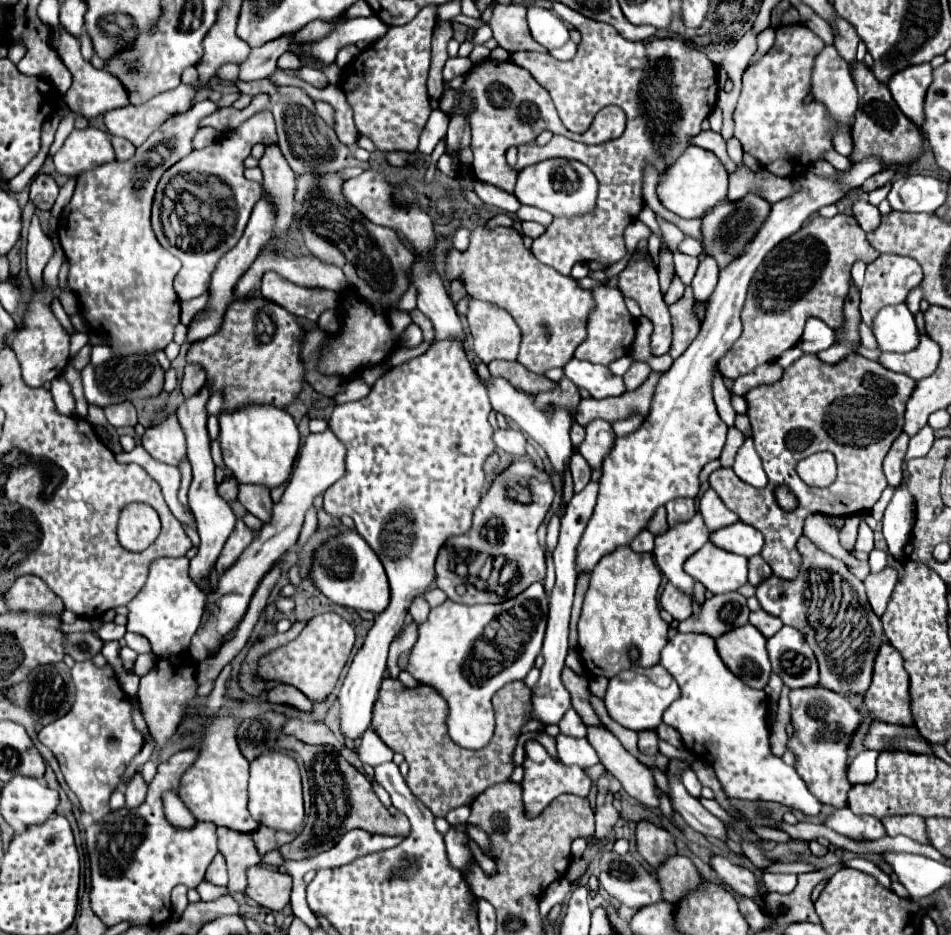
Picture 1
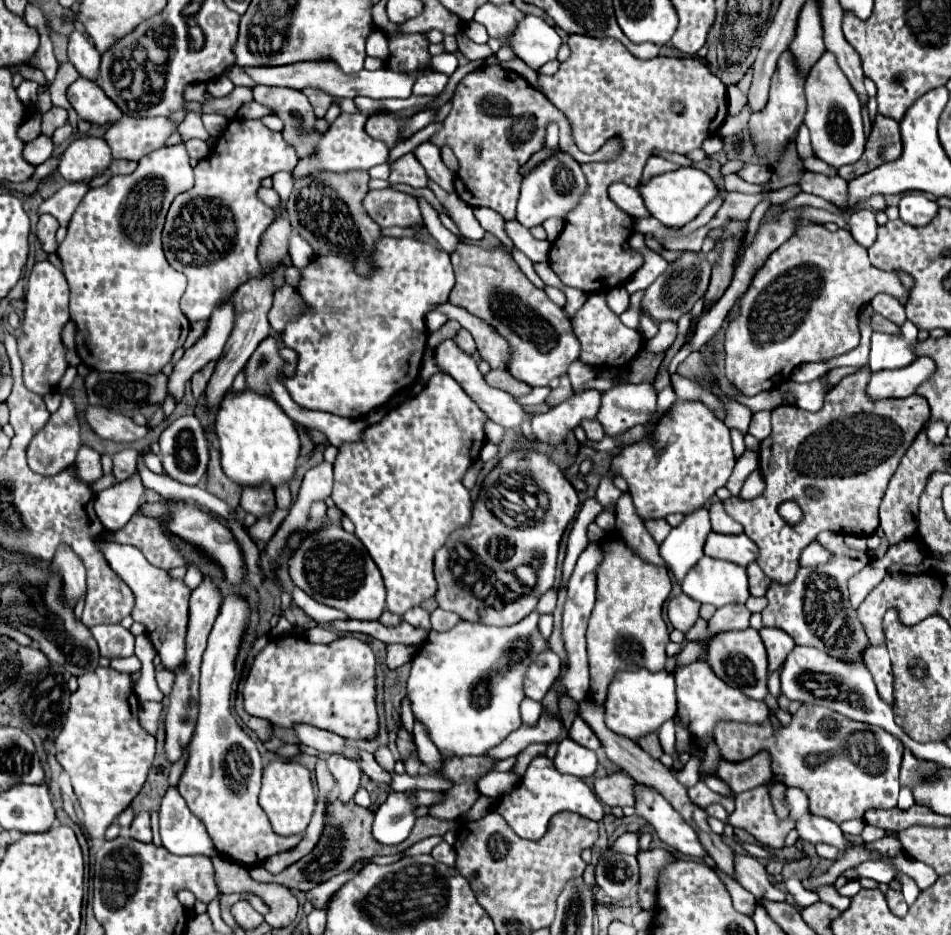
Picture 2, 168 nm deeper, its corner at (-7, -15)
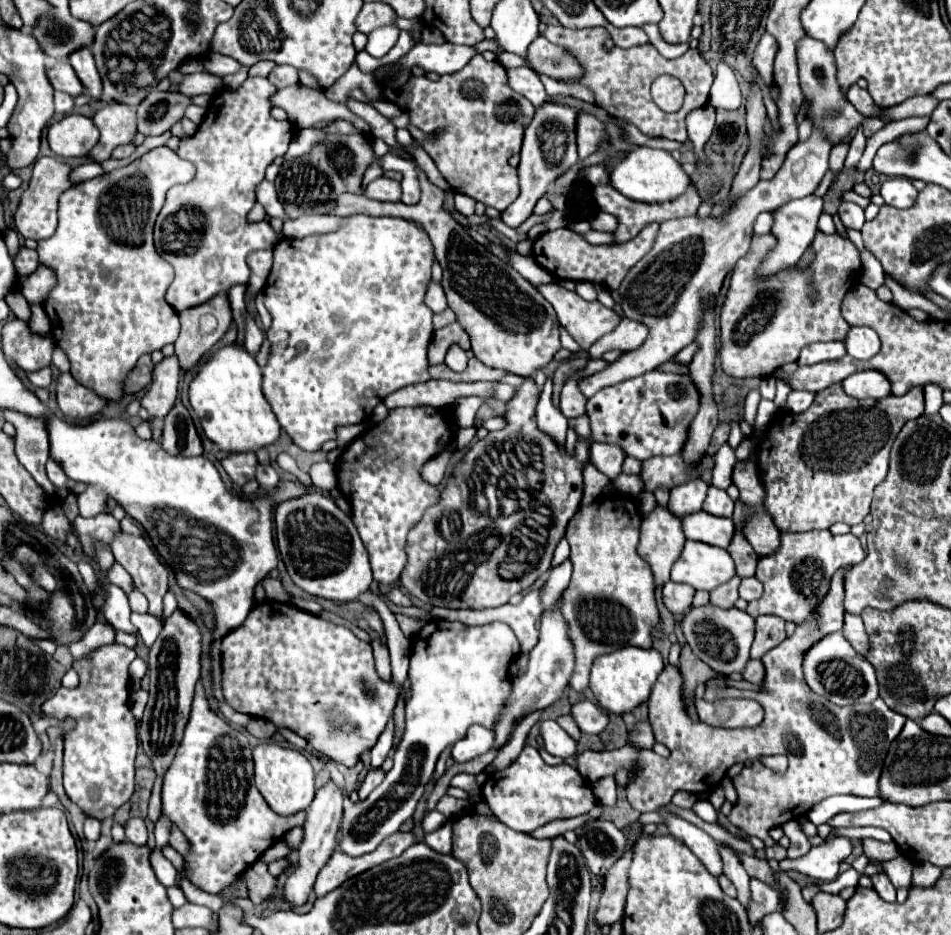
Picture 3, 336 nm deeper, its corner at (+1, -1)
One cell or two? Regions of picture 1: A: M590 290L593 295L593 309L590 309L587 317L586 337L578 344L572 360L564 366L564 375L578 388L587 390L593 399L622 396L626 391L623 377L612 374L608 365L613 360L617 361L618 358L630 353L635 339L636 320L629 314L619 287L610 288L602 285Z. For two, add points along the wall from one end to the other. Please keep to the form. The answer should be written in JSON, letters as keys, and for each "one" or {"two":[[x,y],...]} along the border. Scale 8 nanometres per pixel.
{"A":{"two":[[574,357],[591,362],[607,366]]}}

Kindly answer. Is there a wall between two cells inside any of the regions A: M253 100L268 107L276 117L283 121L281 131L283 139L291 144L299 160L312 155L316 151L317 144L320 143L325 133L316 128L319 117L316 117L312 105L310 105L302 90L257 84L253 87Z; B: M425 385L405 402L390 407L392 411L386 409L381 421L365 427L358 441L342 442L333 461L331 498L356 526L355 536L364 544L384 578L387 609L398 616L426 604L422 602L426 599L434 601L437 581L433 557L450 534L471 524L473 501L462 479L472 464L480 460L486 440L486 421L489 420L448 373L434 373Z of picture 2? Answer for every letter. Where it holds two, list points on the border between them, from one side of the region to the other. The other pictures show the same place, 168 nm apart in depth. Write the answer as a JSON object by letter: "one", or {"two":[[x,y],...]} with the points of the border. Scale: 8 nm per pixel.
{"A":"one","B":"one"}

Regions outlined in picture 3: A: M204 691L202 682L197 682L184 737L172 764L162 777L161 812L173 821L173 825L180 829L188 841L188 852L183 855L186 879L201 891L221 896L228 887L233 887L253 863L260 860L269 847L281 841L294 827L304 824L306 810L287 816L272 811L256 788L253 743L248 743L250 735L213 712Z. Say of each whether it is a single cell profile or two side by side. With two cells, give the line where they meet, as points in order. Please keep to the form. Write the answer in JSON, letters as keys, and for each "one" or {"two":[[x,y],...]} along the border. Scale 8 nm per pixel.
{"A":"one"}

